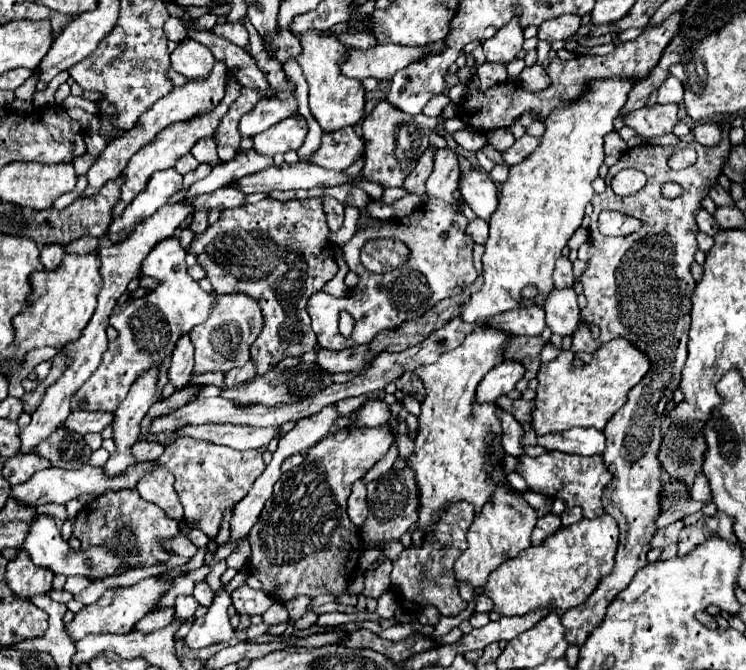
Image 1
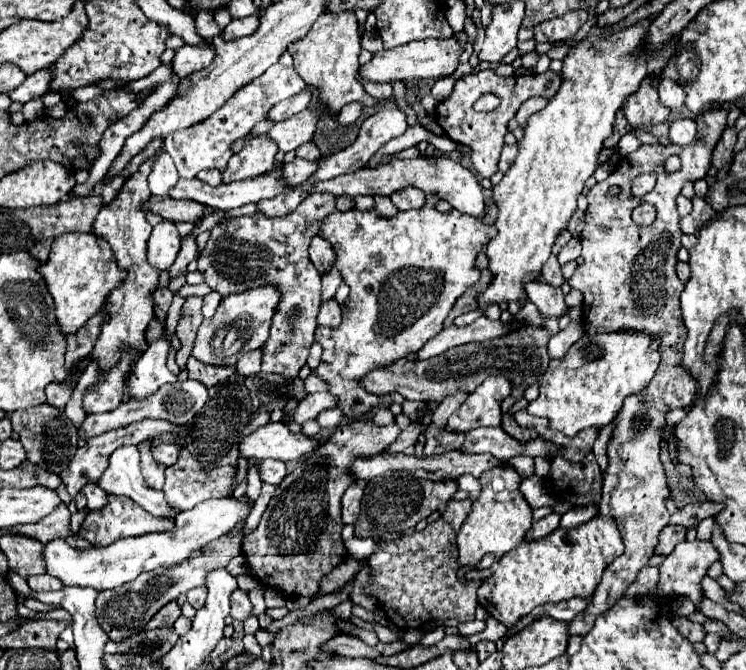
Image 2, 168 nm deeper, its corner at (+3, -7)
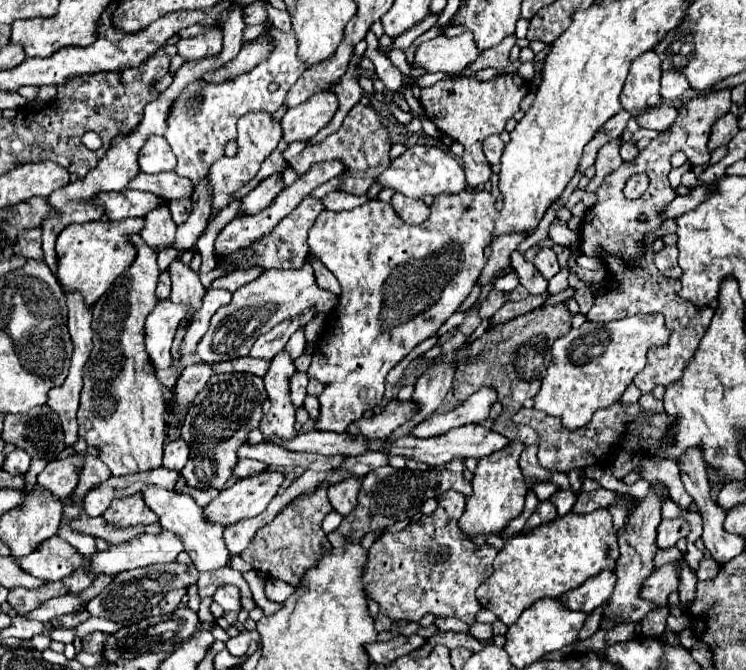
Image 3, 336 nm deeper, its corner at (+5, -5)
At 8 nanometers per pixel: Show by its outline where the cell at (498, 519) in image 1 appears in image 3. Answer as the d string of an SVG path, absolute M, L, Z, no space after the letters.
M511 442L503 452L495 452L495 456L485 456L483 460L477 462L475 478L471 480L473 484L473 494L467 498L467 506L463 516L459 518L459 528L467 538L475 536L501 536L505 526L521 516L523 504L525 504L525 494L527 494L527 482L523 480L521 468L519 468L519 454L523 450L523 442Z

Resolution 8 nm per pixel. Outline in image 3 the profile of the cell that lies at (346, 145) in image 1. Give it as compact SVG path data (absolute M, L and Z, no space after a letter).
M275 172L267 178L263 178L245 198L243 198L243 206L241 212L259 212L263 210L267 204L271 204L271 200L283 190L283 174Z

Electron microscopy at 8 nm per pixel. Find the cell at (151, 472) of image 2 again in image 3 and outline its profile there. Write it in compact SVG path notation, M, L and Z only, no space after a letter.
M131 234L129 238L137 250L133 264L115 280L109 294L103 294L93 306L91 328L95 340L83 374L85 384L77 412L79 436L85 438L87 444L103 446L99 458L109 466L113 476L159 468L165 442L163 386L157 382L145 352L145 320L157 304L157 252L151 250L139 234Z

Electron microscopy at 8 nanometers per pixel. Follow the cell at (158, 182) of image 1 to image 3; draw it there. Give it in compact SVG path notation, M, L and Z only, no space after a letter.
M151 136L151 140L147 140L143 152L139 152L139 168L145 174L159 174L175 168L175 154L163 136Z

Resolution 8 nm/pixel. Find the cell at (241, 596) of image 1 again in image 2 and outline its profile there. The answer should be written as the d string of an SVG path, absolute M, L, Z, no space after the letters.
M235 590L233 594L231 594L231 618L235 618L235 620L245 620L245 618L249 618L251 616L251 602L249 602L249 596L247 596L247 592L243 592L243 590Z

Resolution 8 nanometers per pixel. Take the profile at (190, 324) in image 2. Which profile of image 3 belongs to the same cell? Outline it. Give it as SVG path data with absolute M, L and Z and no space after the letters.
M173 260L169 272L173 282L169 300L175 304L187 304L189 310L185 314L185 320L191 320L193 314L201 308L205 296L205 288L199 282L199 274L193 272L189 266L185 266L181 260Z

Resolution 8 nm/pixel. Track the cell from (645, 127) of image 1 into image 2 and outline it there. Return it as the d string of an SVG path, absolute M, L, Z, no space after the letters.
M649 76L645 82L641 82L637 92L625 98L623 112L633 128L647 128L651 124L661 124L667 120L669 108L661 106L657 84L659 84L659 78Z

